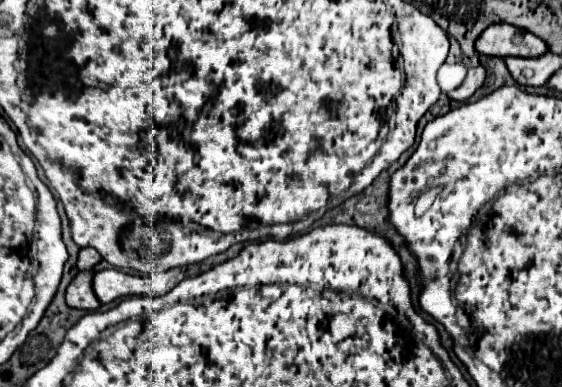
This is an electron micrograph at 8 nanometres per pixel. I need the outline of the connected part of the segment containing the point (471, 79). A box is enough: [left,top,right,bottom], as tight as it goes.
[446,66,486,102]

